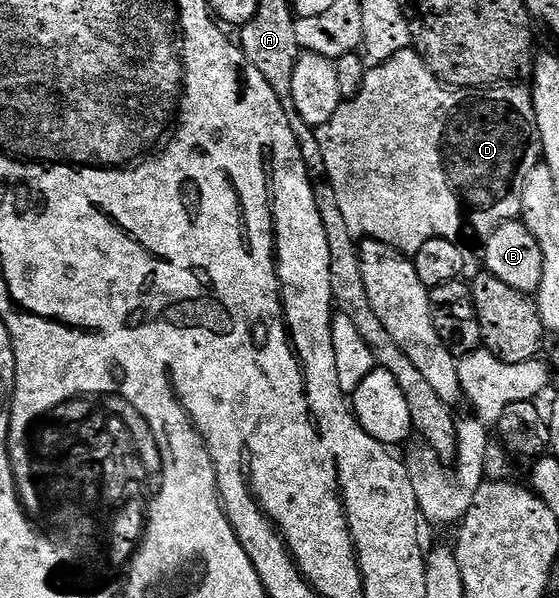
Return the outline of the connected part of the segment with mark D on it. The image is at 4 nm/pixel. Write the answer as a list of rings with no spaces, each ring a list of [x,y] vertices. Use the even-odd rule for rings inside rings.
[[[409,48],[390,56],[390,60],[373,65],[364,75],[362,92],[358,96],[341,101],[338,112],[330,116],[324,126],[316,130],[316,139],[324,161],[324,176],[334,188],[334,200],[338,200],[338,209],[346,220],[346,228],[357,239],[390,244],[398,252],[415,256],[418,248],[426,240],[445,238],[451,242],[460,242],[464,238],[487,240],[504,222],[511,222],[521,217],[522,188],[535,166],[541,165],[540,133],[538,120],[534,112],[532,95],[520,84],[505,84],[491,88],[476,88],[469,92],[464,88],[449,88],[432,74],[422,55],[414,48]]]

